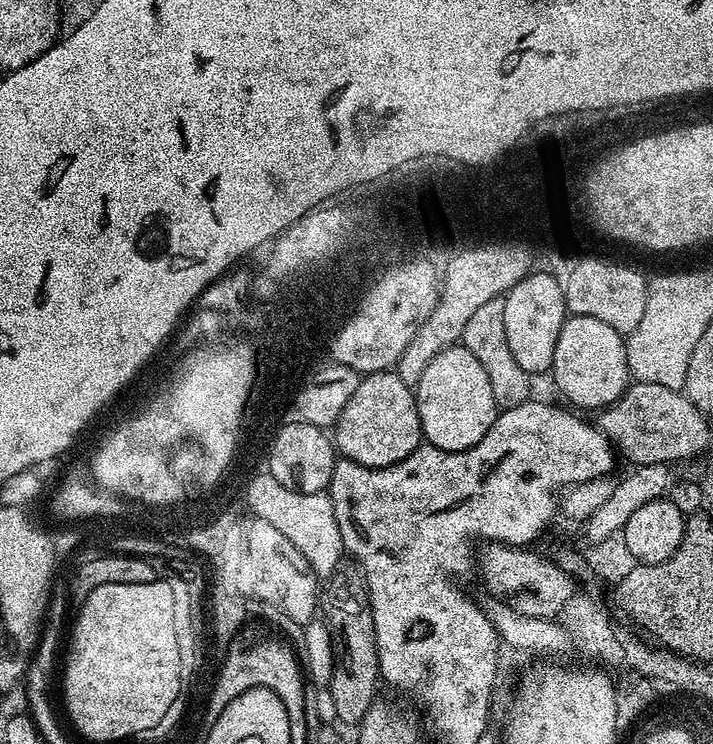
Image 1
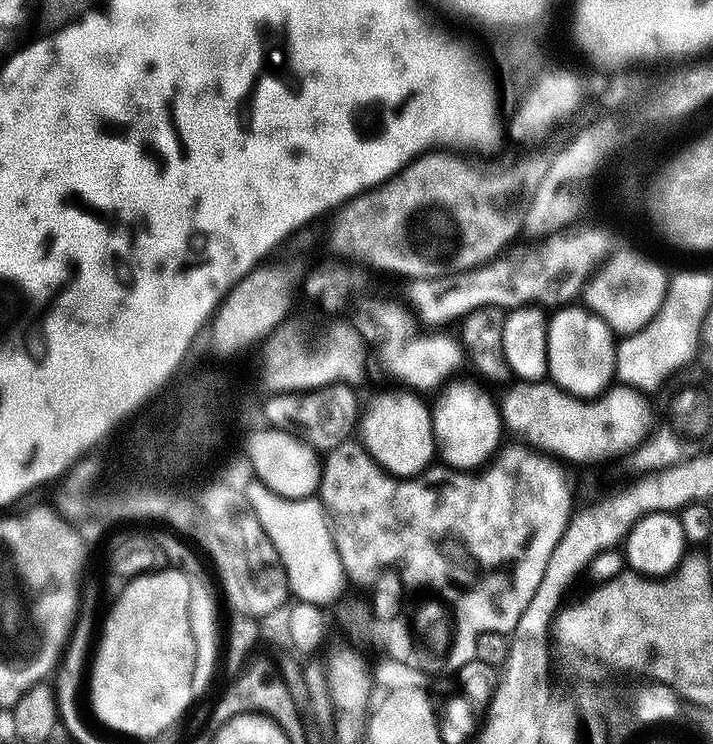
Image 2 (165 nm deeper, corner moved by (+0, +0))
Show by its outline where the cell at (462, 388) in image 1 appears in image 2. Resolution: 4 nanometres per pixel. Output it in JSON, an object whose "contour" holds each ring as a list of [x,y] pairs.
{"contour":[[[474,384],[449,385],[431,409],[432,425],[436,435],[436,451],[447,467],[471,472],[485,467],[502,447],[500,435],[506,429],[500,418],[500,409],[495,399],[491,400]]]}

